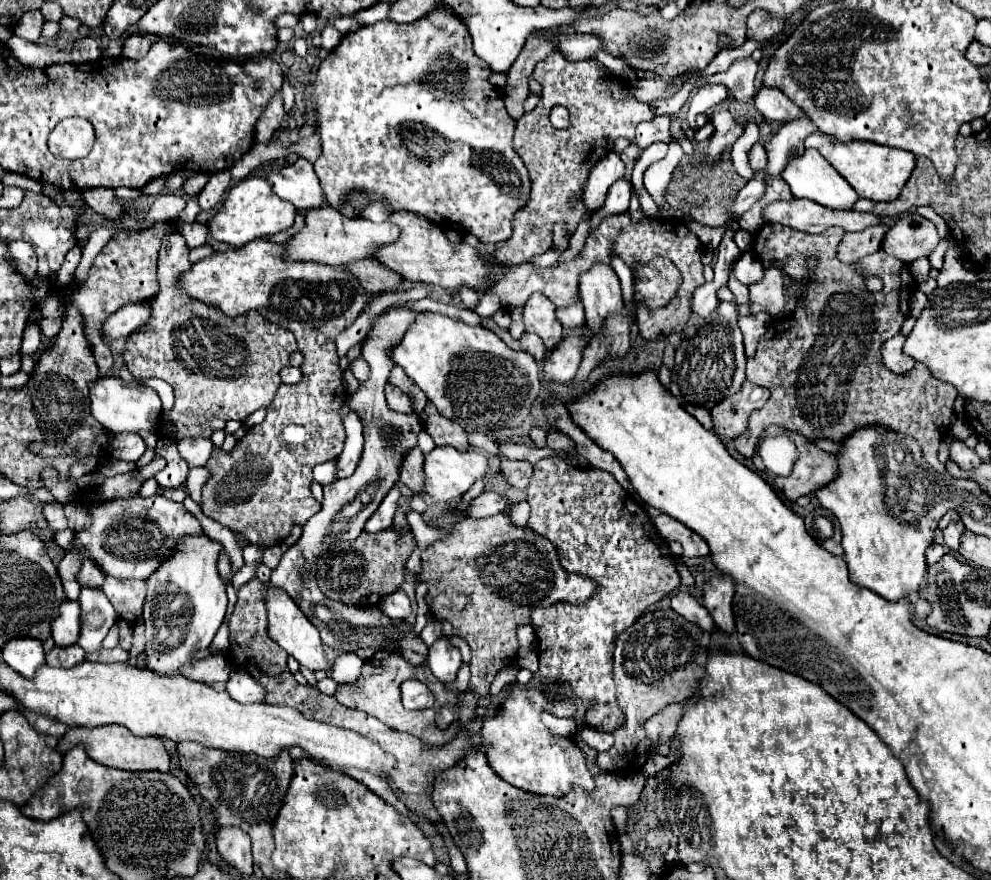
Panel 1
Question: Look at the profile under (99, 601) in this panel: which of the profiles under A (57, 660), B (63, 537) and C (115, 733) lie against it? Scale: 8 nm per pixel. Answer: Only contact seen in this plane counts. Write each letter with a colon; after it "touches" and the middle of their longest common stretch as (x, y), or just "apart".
A: touches (81, 647)
B: apart
C: apart

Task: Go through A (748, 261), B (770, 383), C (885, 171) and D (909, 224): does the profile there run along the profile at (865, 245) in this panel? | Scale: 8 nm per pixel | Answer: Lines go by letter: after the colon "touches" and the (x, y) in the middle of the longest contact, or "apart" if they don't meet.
A: apart
B: touches (837, 252)
C: apart
D: touches (882, 237)

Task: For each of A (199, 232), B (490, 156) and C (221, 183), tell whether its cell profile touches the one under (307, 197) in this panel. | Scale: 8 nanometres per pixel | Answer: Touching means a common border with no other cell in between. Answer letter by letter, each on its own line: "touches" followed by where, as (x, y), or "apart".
A: apart
B: touches (319, 183)
C: apart

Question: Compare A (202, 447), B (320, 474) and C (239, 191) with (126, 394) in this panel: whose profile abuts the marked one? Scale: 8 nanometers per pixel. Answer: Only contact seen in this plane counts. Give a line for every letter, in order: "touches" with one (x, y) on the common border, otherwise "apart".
A: apart
B: apart
C: apart

